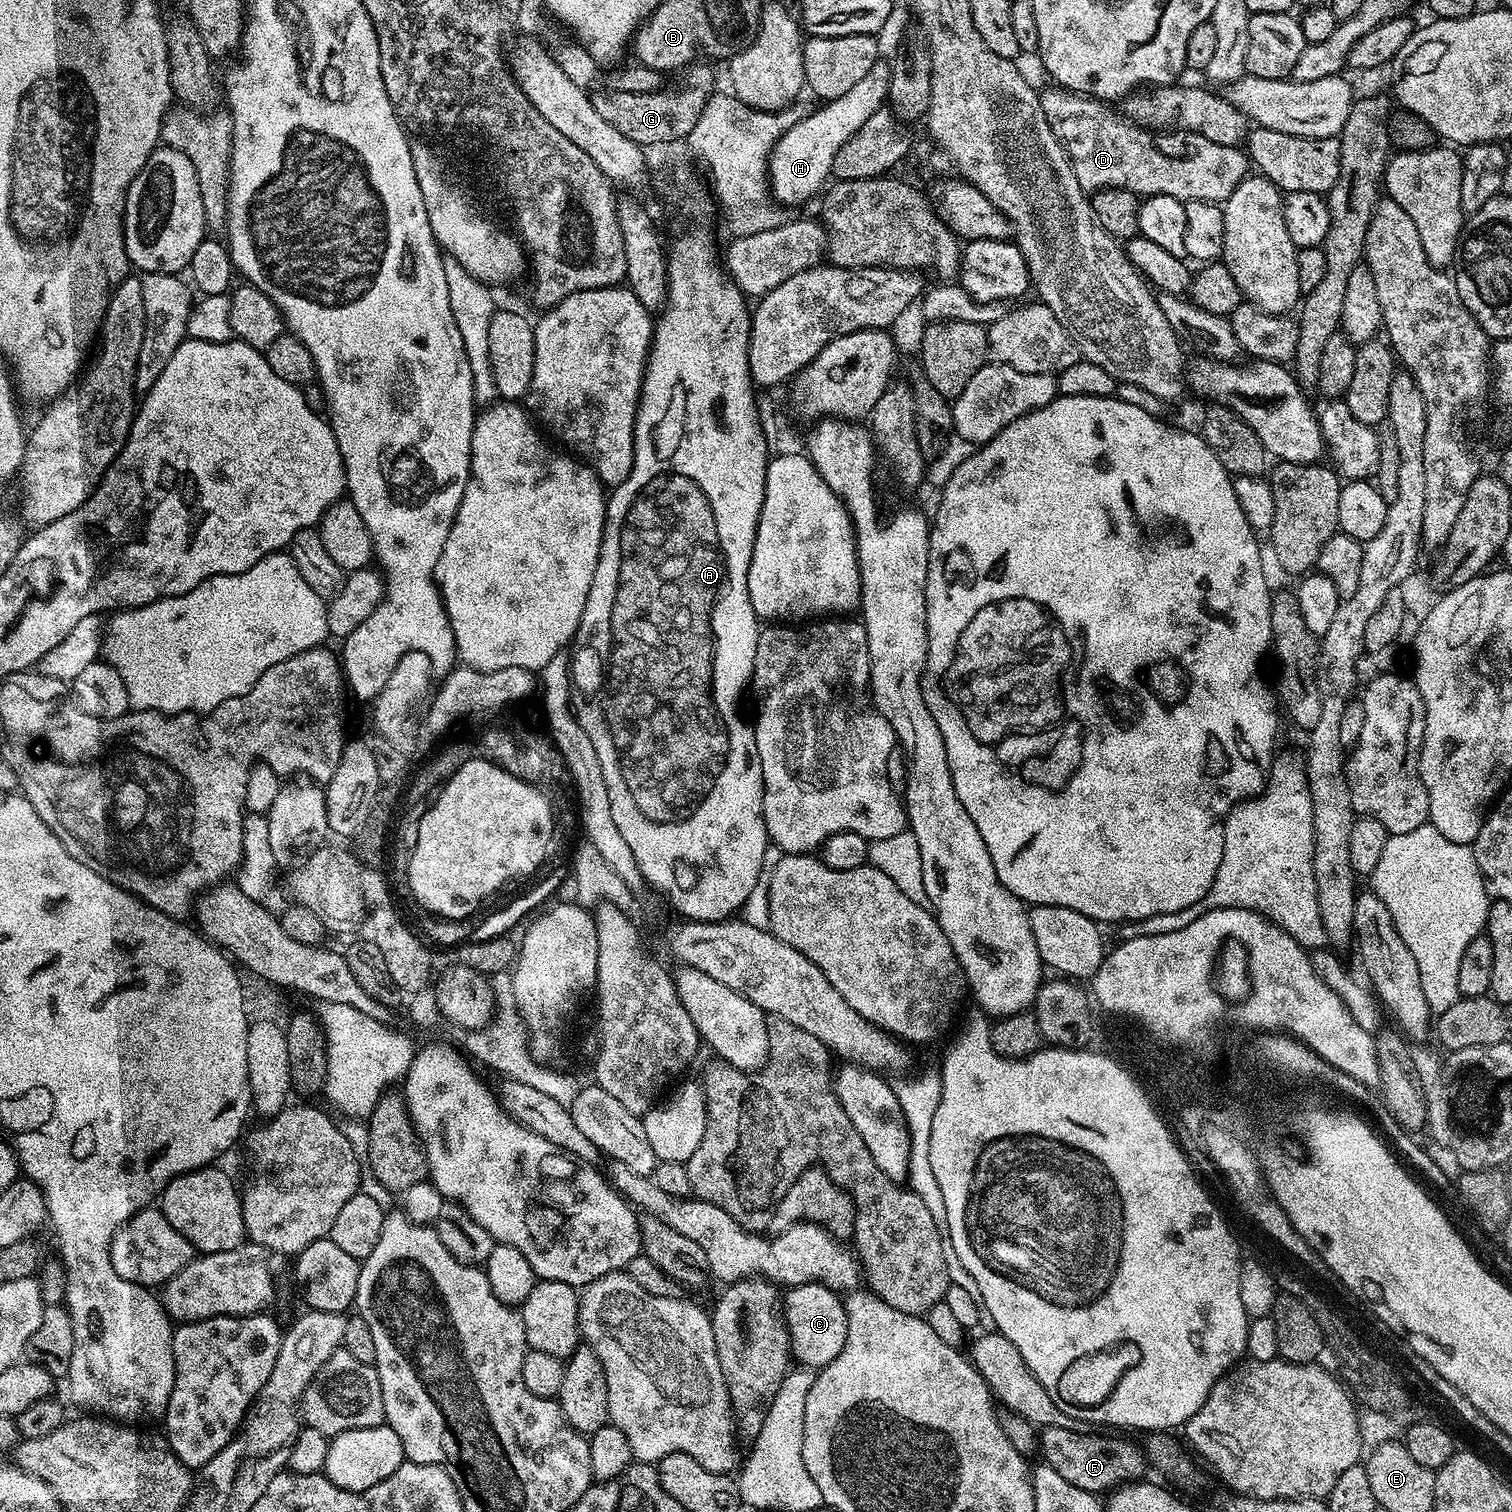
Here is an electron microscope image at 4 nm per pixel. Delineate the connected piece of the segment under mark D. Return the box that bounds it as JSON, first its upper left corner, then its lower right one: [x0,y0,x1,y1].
[1040,86,1250,205]

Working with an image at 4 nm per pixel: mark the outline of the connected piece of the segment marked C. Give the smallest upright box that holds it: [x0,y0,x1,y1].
[782,1284,846,1370]

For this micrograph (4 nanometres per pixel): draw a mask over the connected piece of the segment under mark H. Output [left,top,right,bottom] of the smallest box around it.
[768,62,891,205]

